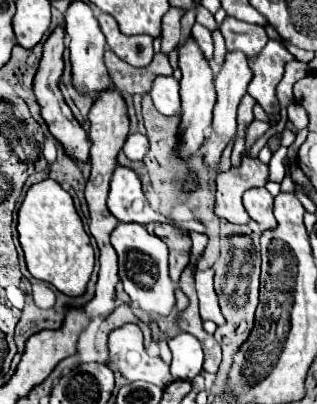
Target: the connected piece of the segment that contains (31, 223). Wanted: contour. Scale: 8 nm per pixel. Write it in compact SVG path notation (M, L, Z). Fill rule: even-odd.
M42 180L42 182L30 186L30 190L26 192L26 196L20 204L18 226L16 228L18 228L20 246L24 250L26 268L34 278L52 284L56 290L60 290L66 296L82 296L86 292L86 284L88 284L92 268L94 268L94 250L92 250L92 244L90 244L90 236L86 234L86 230L82 226L82 220L76 214L72 196L58 182Z

